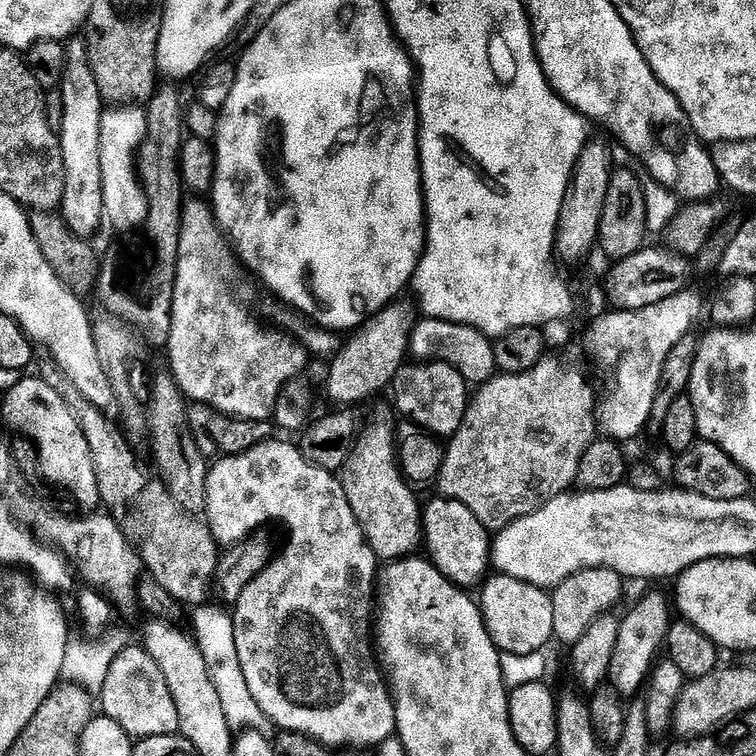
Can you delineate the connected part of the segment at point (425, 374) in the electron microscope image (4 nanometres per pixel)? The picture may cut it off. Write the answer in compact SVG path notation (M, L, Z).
M440 360L412 363L414 364L411 364L411 362L405 363L403 367L396 371L396 377L392 379L390 385L390 393L392 392L392 400L396 403L397 410L401 412L401 417L405 421L411 421L418 429L436 438L450 438L462 426L464 415L468 413L470 403L468 381L462 378L462 374L458 374L458 370L454 370L454 366L444 364Z

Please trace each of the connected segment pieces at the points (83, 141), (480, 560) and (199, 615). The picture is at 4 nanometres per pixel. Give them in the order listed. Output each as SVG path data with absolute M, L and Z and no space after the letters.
M76 38L71 41L68 48L68 65L64 71L64 80L60 83L58 95L60 95L58 135L66 170L66 186L59 211L73 235L92 238L100 220L102 224L105 219L100 127L106 105L100 99L98 84L94 82L92 68L88 65L88 50L83 39Z
M447 498L435 499L426 504L422 512L426 544L430 552L432 548L431 559L451 584L469 594L475 593L475 588L483 589L489 583L488 575L494 572L493 533L482 526L482 522L478 522L478 518L474 518L474 514L462 506L462 502Z
M197 605L193 609L192 626L194 632L192 631L192 634L203 658L206 659L207 673L210 674L210 680L215 686L218 698L221 699L228 727L233 733L238 734L255 727L255 723L259 719L262 720L264 715L257 702L254 701L238 659L237 643L234 640L233 615L218 606L210 605Z

